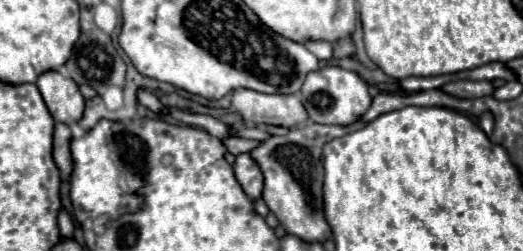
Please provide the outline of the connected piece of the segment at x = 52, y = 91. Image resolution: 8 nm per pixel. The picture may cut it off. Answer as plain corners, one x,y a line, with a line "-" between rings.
45,72
37,78
37,88
57,122
71,126
83,118
85,98
73,80
63,78
59,72

